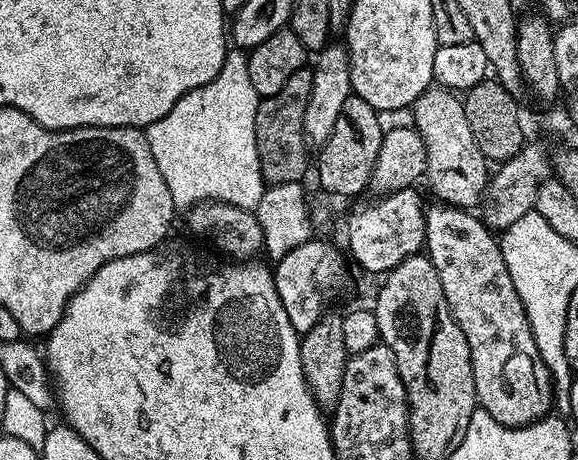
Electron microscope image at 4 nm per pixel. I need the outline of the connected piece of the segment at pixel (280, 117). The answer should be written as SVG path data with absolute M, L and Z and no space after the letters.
M293 85L274 98L263 99L256 117L258 160L265 183L273 186L299 183L308 166L308 150L304 136L304 117L308 104L309 87Z

